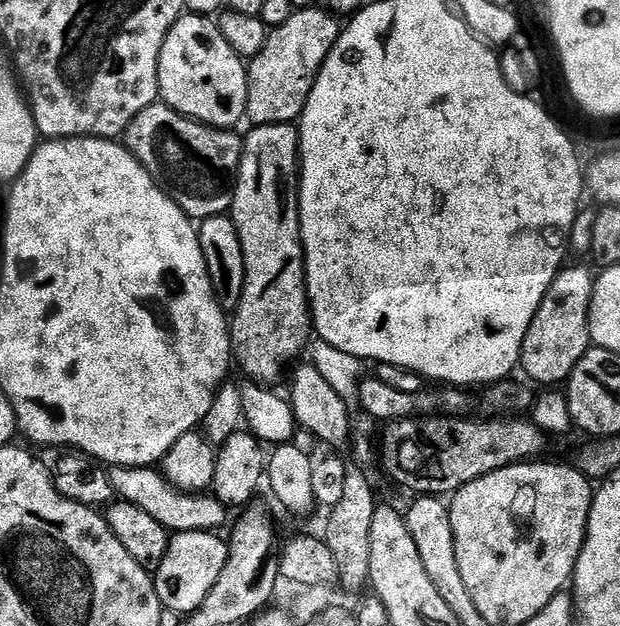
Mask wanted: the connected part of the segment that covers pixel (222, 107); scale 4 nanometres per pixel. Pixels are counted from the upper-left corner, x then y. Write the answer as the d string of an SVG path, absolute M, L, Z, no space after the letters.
M185 14L180 21L166 34L162 54L158 62L158 82L160 83L160 100L196 120L199 124L207 124L210 128L235 129L236 123L246 116L246 102L248 101L248 70L245 61L234 50L230 50L230 42L222 38L220 25L215 19Z

